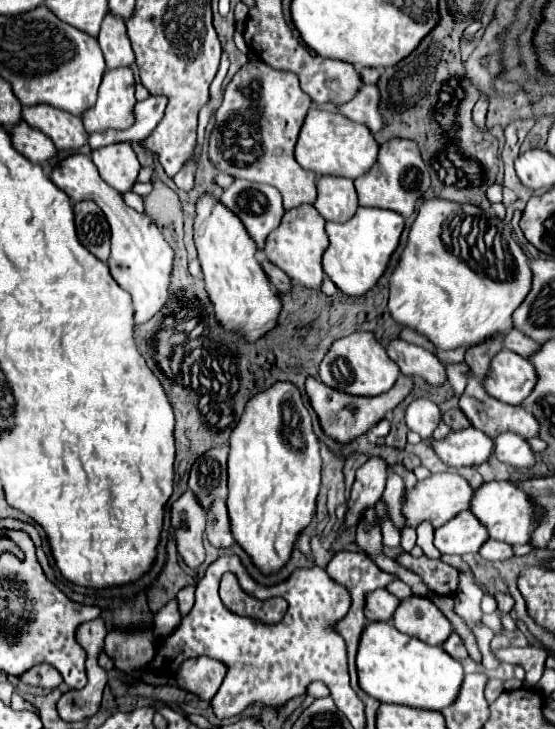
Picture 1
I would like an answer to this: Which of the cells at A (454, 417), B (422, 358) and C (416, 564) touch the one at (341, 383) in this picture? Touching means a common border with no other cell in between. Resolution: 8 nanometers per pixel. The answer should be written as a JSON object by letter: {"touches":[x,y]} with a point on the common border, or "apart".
{"A":"apart","B":{"touches":[392,359]},"C":"apart"}

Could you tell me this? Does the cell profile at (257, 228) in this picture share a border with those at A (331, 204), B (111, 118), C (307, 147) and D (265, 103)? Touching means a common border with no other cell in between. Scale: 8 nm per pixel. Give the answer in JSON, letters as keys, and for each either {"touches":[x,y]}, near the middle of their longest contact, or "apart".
{"A":"apart","B":"apart","C":"apart","D":{"touches":[266,184]}}

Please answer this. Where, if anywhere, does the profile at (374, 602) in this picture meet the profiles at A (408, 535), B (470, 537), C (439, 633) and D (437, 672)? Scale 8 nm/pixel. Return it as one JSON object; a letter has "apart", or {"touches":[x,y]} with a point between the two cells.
{"A":"apart","B":"apart","C":{"touches":[395,610]},"D":{"touches":[380,621]}}

